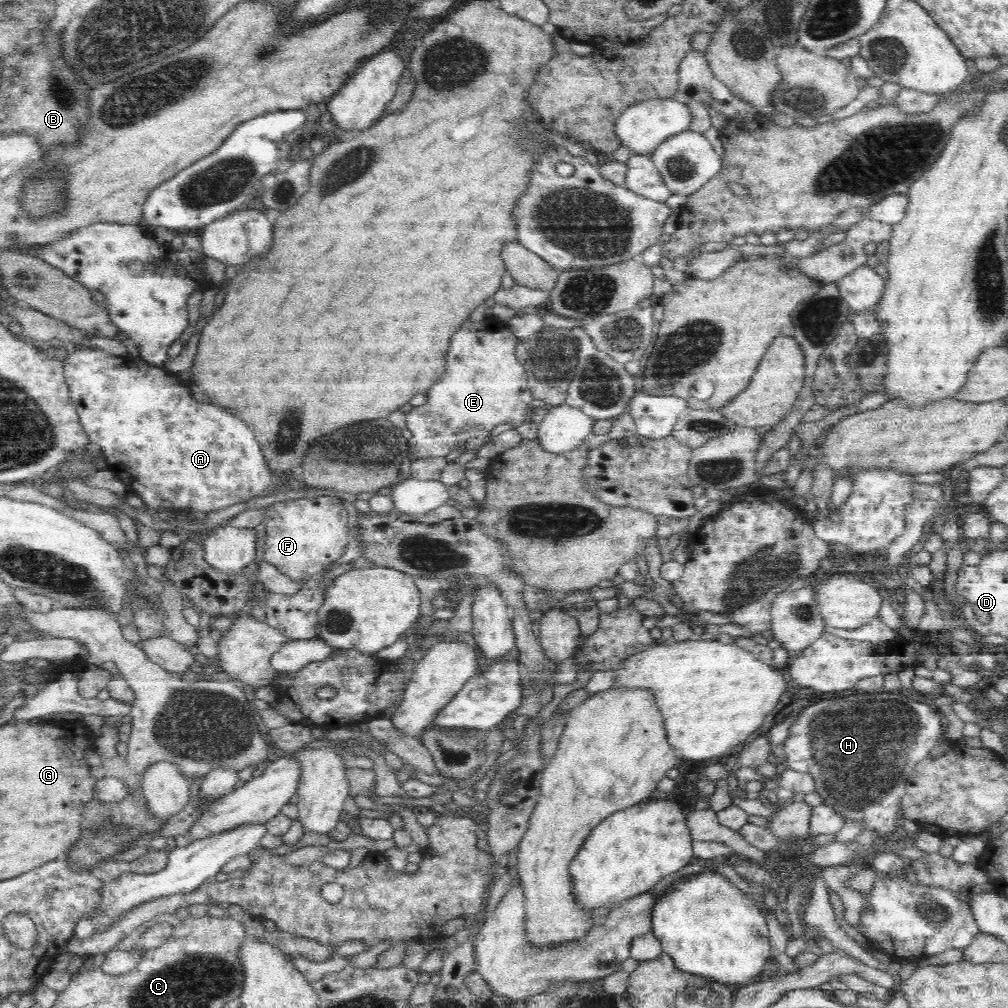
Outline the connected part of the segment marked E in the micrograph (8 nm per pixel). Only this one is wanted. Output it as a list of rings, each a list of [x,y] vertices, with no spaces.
[[[488,316],[480,322],[472,322],[470,328],[462,328],[456,332],[456,338],[450,342],[450,362],[448,372],[444,372],[424,396],[424,401],[417,408],[405,414],[407,428],[413,437],[406,441],[406,447],[410,454],[410,460],[420,458],[438,458],[450,454],[459,445],[469,438],[483,438],[490,436],[492,429],[498,424],[511,424],[520,426],[529,420],[532,407],[537,404],[529,390],[527,372],[525,367],[516,359],[516,346],[519,339],[512,334],[509,324],[498,320],[495,316]]]

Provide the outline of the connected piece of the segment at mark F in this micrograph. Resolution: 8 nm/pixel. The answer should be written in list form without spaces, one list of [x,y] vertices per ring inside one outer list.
[[[318,496],[311,499],[290,499],[277,502],[271,505],[264,512],[262,526],[266,530],[263,560],[273,564],[284,576],[301,582],[301,587],[294,594],[266,593],[266,600],[276,600],[276,602],[266,602],[264,612],[266,613],[266,623],[278,629],[284,636],[294,640],[316,639],[320,634],[318,626],[318,614],[322,604],[324,604],[324,590],[327,586],[318,583],[324,578],[324,574],[330,572],[330,563],[338,560],[348,546],[348,512],[341,499],[331,496]]]

